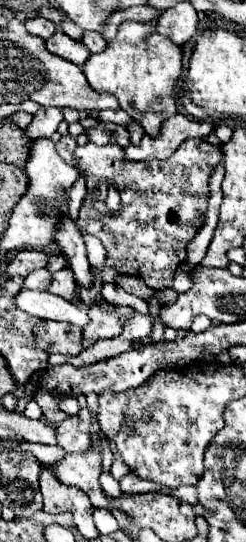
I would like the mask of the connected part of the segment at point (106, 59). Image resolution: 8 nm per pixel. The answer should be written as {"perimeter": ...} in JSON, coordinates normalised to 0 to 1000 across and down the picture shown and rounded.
{"perimeter":[[[504,39],[431,90],[358,105],[333,131],[374,164],[463,175],[488,197],[545,216],[610,253],[650,249],[659,227],[715,208],[707,161],[740,135],[740,90],[634,61],[634,39]]]}

